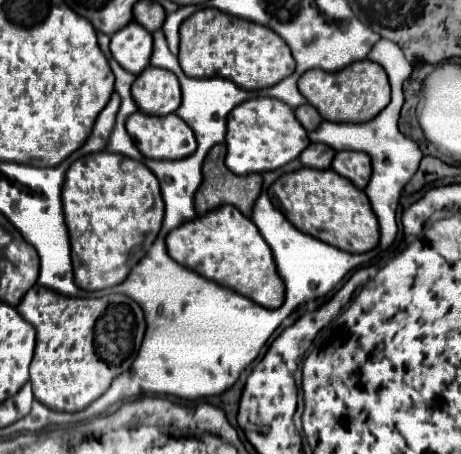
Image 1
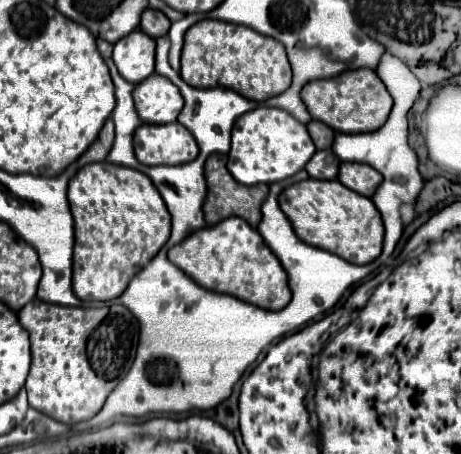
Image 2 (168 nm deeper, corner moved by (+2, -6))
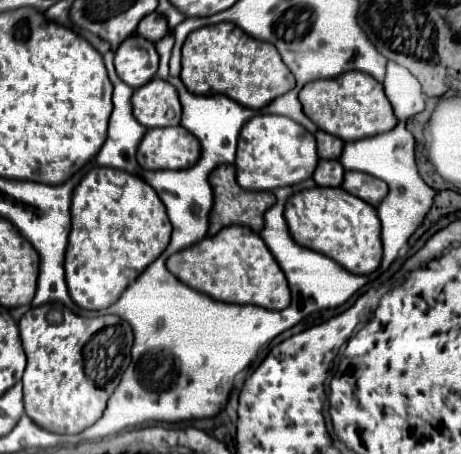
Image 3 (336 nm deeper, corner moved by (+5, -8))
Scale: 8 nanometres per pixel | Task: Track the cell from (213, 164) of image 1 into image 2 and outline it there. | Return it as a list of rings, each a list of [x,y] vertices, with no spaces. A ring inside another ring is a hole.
[[[212,154],[212,156],[208,156],[206,166],[204,166],[204,176],[206,176],[206,184],[208,184],[208,194],[204,198],[202,210],[204,210],[204,218],[206,218],[208,226],[214,226],[220,220],[236,214],[236,216],[244,218],[248,224],[252,224],[254,228],[258,228],[258,222],[262,218],[260,206],[262,206],[264,198],[268,196],[268,186],[266,184],[256,184],[256,186],[238,184],[230,176],[230,172],[226,168],[226,154]]]

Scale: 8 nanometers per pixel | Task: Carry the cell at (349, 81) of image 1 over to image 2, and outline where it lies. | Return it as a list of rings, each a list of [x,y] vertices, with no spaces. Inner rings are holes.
[[[372,68],[346,70],[336,78],[308,82],[300,94],[310,116],[328,124],[336,132],[374,132],[386,122],[392,108],[392,96]]]

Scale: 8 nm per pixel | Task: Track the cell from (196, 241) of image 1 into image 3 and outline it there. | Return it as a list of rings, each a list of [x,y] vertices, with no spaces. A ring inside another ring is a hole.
[[[227,226],[213,238],[205,238],[167,260],[167,270],[181,282],[213,300],[229,304],[255,304],[269,310],[283,310],[291,302],[289,286],[277,260],[263,238],[247,226]]]

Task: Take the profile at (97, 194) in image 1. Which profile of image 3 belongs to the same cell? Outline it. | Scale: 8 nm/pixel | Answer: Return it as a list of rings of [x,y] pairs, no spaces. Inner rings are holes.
[[[95,166],[87,172],[87,176],[73,192],[71,218],[73,228],[65,254],[65,280],[69,296],[79,308],[85,310],[109,308],[121,296],[127,284],[131,284],[155,258],[161,256],[171,240],[171,222],[167,218],[165,204],[159,200],[157,192],[139,176],[115,168]]]

